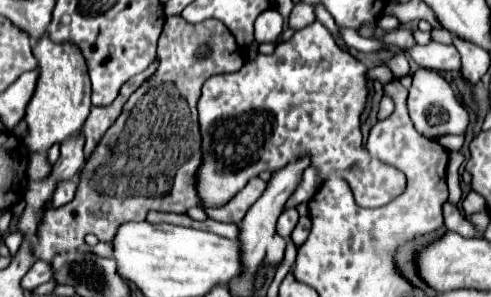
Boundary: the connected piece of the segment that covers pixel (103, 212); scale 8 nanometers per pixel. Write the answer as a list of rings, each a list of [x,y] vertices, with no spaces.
[[[170,16],[164,24],[160,42],[158,42],[158,68],[146,82],[128,98],[124,104],[122,114],[118,116],[116,124],[110,126],[110,130],[102,138],[102,146],[96,148],[94,156],[84,164],[80,170],[80,182],[78,182],[78,194],[74,200],[62,208],[48,208],[38,232],[36,232],[36,244],[34,244],[34,256],[38,260],[46,260],[56,256],[58,252],[76,250],[84,244],[86,234],[96,234],[102,242],[114,240],[118,228],[124,222],[144,222],[146,214],[150,210],[158,212],[174,212],[174,214],[186,214],[188,208],[200,206],[202,200],[196,190],[198,182],[198,170],[202,166],[202,138],[200,138],[200,124],[196,120],[188,120],[188,114],[194,116],[196,102],[200,98],[202,84],[214,76],[224,72],[236,72],[244,64],[244,50],[234,44],[234,38],[230,30],[220,20],[204,20],[200,24],[188,24],[182,16]]]

